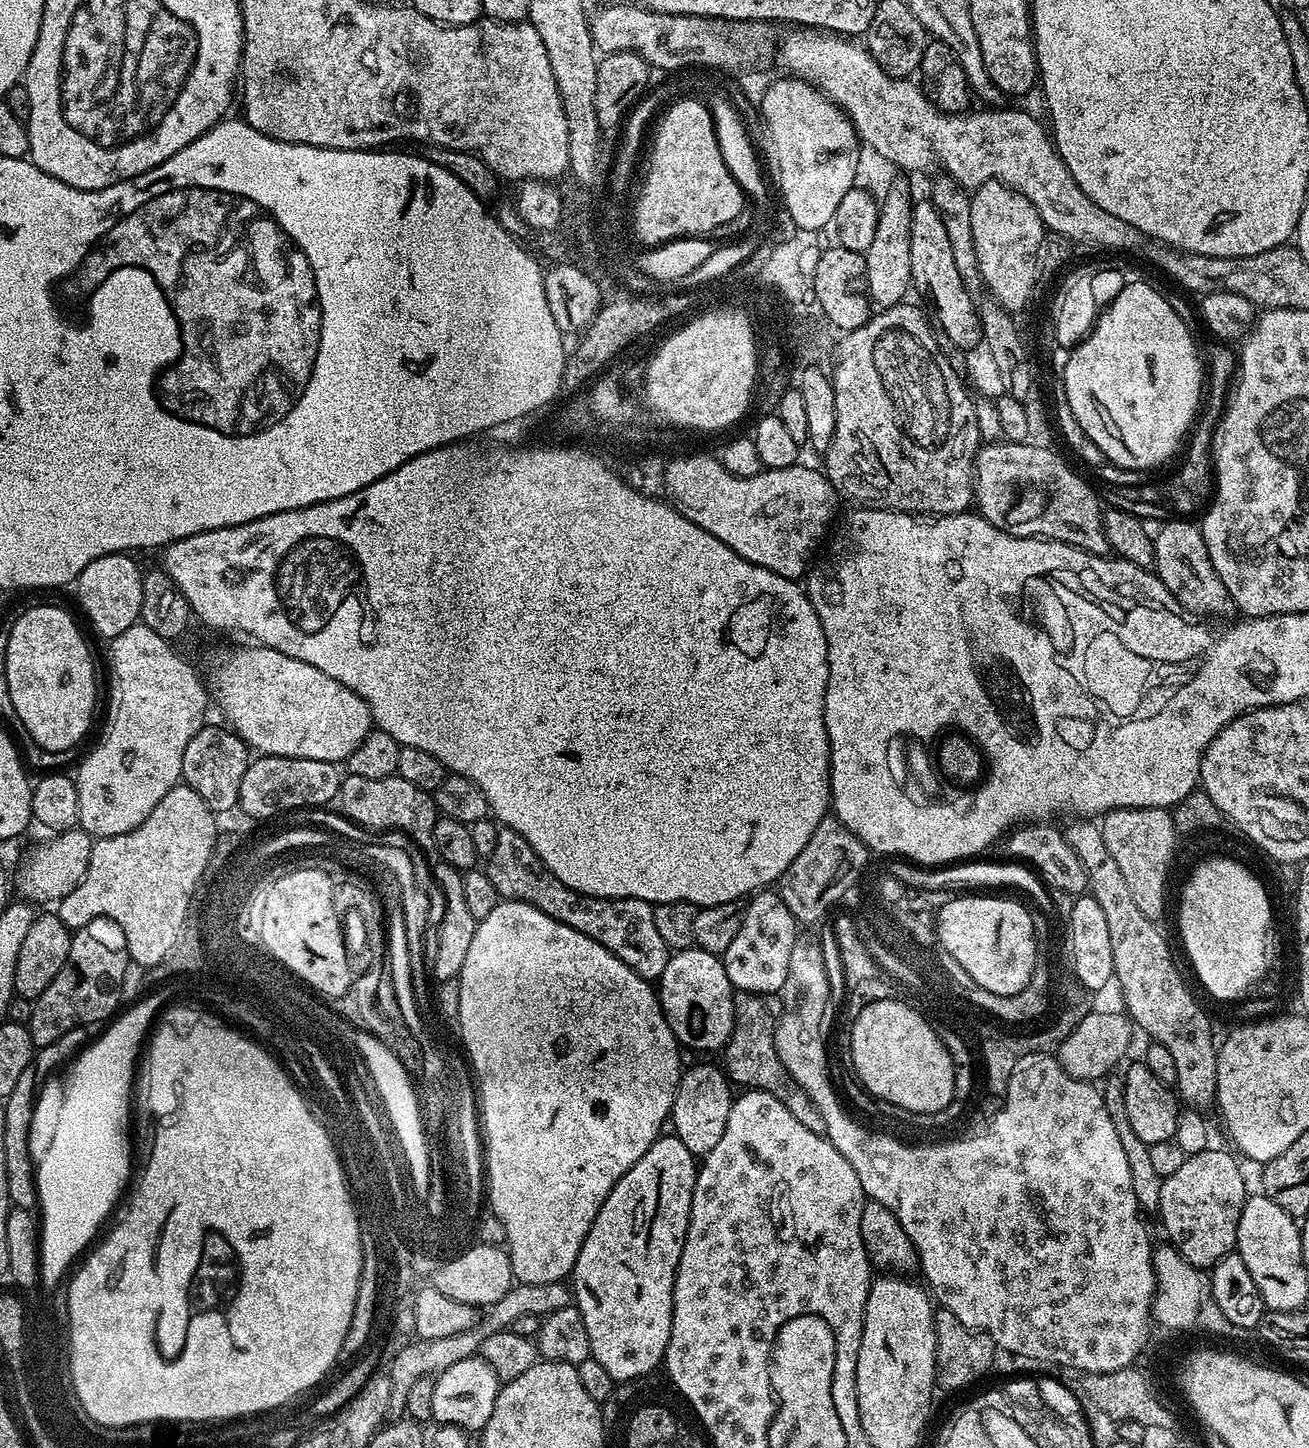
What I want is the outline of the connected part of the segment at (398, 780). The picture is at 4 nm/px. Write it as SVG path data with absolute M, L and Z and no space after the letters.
M345 775L340 781L339 804L339 811L351 823L353 820L364 828L397 828L398 831L405 832L418 847L434 849L434 826L438 819L435 799L401 776L358 778Z

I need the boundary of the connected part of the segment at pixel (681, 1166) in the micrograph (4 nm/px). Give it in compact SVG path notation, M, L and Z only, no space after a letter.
M674 1134L661 1135L659 1140L655 1140L638 1158L638 1162L625 1176L616 1183L614 1190L602 1202L602 1210L594 1218L590 1226L590 1234L586 1234L586 1242L582 1242L582 1250L576 1259L576 1265L572 1268L570 1277L570 1287L574 1293L574 1306L582 1314L582 1320L586 1322L586 1334L590 1334L591 1359L602 1362L602 1366L610 1374L610 1378L617 1382L638 1380L640 1377L647 1377L655 1373L663 1365L666 1346L670 1342L670 1326L672 1325L672 1307L674 1306L674 1282L676 1281L676 1271L678 1262L682 1258L682 1246L686 1242L688 1233L688 1223L690 1222L690 1206L692 1205L692 1195L694 1194L694 1182L698 1171L697 1157L692 1155L686 1146Z

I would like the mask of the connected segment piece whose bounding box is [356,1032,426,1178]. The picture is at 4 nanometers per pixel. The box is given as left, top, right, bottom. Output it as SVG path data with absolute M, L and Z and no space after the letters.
M369 1032L356 1038L356 1046L360 1050L360 1056L364 1058L360 1066L364 1068L364 1076L368 1076L368 1084L374 1084L376 1080L376 1088L380 1090L384 1104L388 1100L388 1112L392 1112L392 1120L396 1120L396 1132L400 1132L400 1140L404 1140L404 1152L408 1152L408 1160L412 1160L412 1176L416 1178L426 1176L426 1158L422 1148L422 1141L425 1138L420 1138L418 1134L420 1132L418 1125L424 1120L421 1105L417 1102L416 1089L411 1084L411 1073L406 1071L400 1057L392 1049Z

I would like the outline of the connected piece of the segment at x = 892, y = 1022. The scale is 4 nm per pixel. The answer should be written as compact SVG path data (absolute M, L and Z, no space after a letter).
M884 999L869 1004L868 1040L851 1041L854 1050L860 1052L868 1088L896 1100L896 1104L908 1104L908 1108L929 1108L932 1113L950 1106L956 1094L954 1078L957 1067L931 1025L925 1027L915 1010L902 999Z

